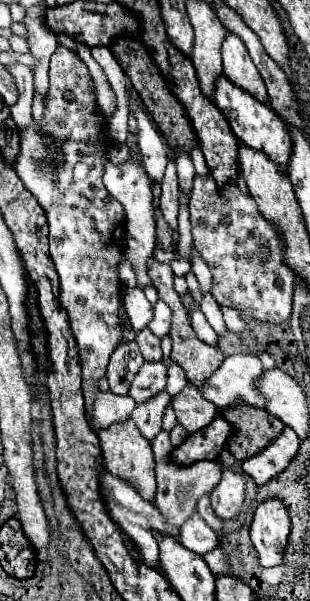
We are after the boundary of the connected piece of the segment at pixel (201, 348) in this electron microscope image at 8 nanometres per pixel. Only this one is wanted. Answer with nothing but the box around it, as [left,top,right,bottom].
[170,309,224,385]

